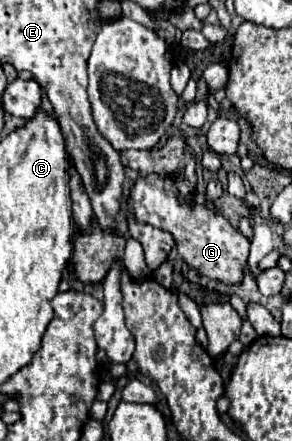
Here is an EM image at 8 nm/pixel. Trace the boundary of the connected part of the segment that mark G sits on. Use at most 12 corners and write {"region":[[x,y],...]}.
{"region":[[140,176],[126,208],[170,232],[190,270],[242,284],[250,242],[184,200],[172,176]]}

